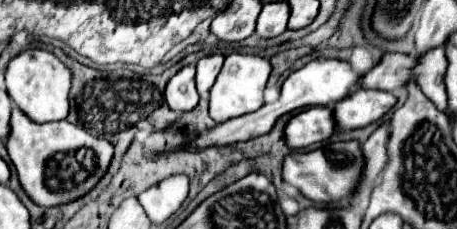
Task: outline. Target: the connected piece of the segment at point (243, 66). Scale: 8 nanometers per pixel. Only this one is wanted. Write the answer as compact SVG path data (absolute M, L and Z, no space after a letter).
M233 53L225 57L225 63L209 91L209 117L215 123L225 123L227 119L257 111L263 105L263 89L269 79L271 65L269 59L257 55L241 55Z

